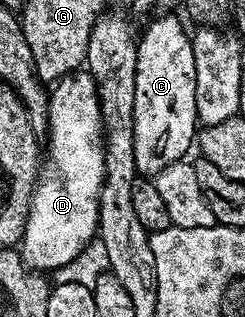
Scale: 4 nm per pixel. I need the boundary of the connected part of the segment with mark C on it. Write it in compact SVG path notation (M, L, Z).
M158 18L150 22L137 39L136 60L136 168L139 175L153 176L168 168L168 164L183 161L196 142L196 127L199 125L196 112L196 64L192 56L192 38L174 18Z

